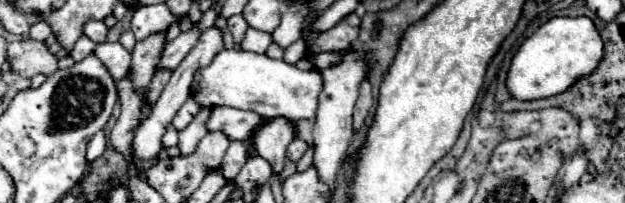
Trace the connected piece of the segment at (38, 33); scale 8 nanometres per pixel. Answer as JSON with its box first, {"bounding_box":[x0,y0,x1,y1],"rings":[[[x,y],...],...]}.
{"bounding_box":[28,22,52,42],"rings":[[[36,22],[36,24],[32,24],[32,28],[30,28],[30,32],[28,32],[28,38],[42,42],[42,40],[46,40],[50,34],[52,34],[52,30],[50,30],[50,26],[48,26],[46,22]]]}

